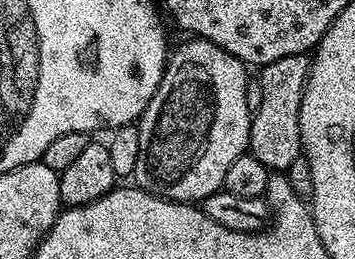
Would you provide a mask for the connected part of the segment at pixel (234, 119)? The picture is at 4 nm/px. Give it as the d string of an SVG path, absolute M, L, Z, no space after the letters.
M192 36L187 40L191 41L185 42L184 45L179 46L176 51L174 48L174 51L168 56L167 68L163 71L161 83L157 87L153 99L149 99L149 103L145 107L142 117L140 117L137 122L139 134L141 135L141 155L137 155L137 167L135 168L133 181L138 188L145 190L146 193L152 193L158 197L165 197L169 201L201 203L209 195L213 195L223 189L225 171L229 171L231 164L237 160L237 155L248 152L251 144L251 118L253 116L253 110L251 110L247 102L248 66L244 65L241 59L237 59L237 55L231 55L229 51L217 47L217 43L206 41L204 37Z

